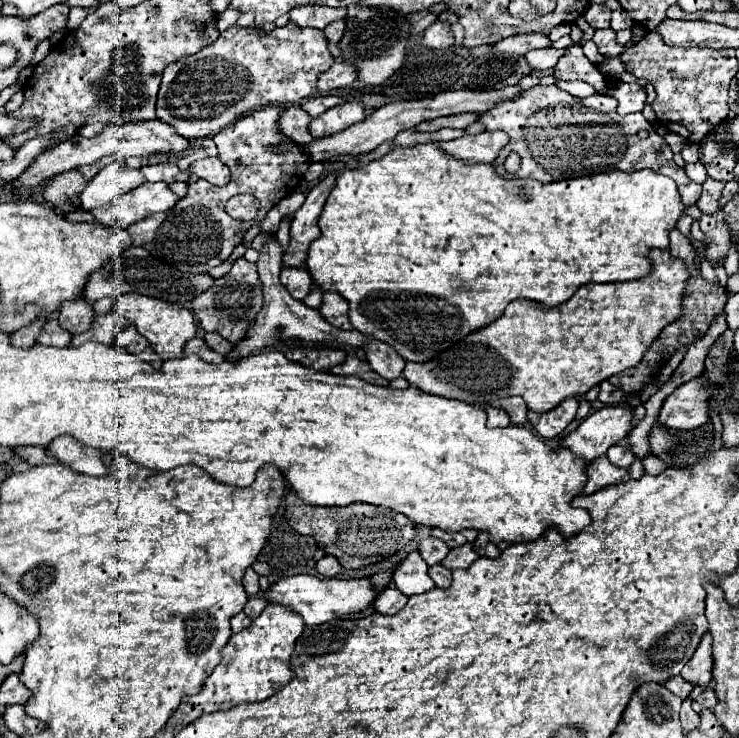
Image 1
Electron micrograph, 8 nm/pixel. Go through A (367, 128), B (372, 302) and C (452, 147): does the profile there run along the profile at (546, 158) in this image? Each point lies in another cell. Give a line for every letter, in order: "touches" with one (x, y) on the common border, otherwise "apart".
A: touches (500, 102)
B: touches (621, 171)
C: touches (504, 145)

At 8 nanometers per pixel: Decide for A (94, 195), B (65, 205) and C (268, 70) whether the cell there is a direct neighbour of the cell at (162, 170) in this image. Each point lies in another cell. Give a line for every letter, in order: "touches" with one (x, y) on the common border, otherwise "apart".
A: touches (142, 174)
B: apart
C: apart

